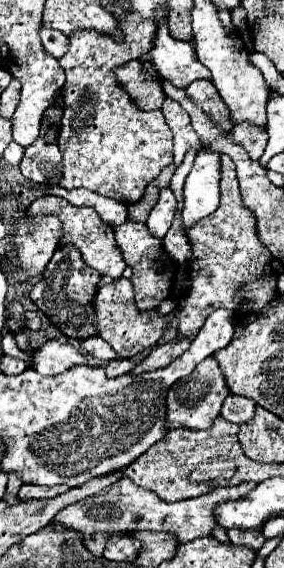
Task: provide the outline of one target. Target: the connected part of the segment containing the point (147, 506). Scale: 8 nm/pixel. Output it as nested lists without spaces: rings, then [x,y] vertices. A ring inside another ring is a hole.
[[[123,477],[117,481],[117,485],[105,487],[101,493],[87,497],[85,501],[77,501],[63,511],[57,513],[57,517],[51,521],[53,525],[61,525],[63,529],[73,529],[79,533],[133,533],[133,531],[167,531],[177,535],[181,543],[207,537],[211,535],[211,529],[215,525],[213,509],[217,503],[227,499],[237,499],[249,493],[255,487],[255,483],[239,483],[233,487],[219,487],[207,495],[199,495],[195,499],[185,499],[181,503],[165,503],[161,501],[153,491],[137,487],[133,481]]]

